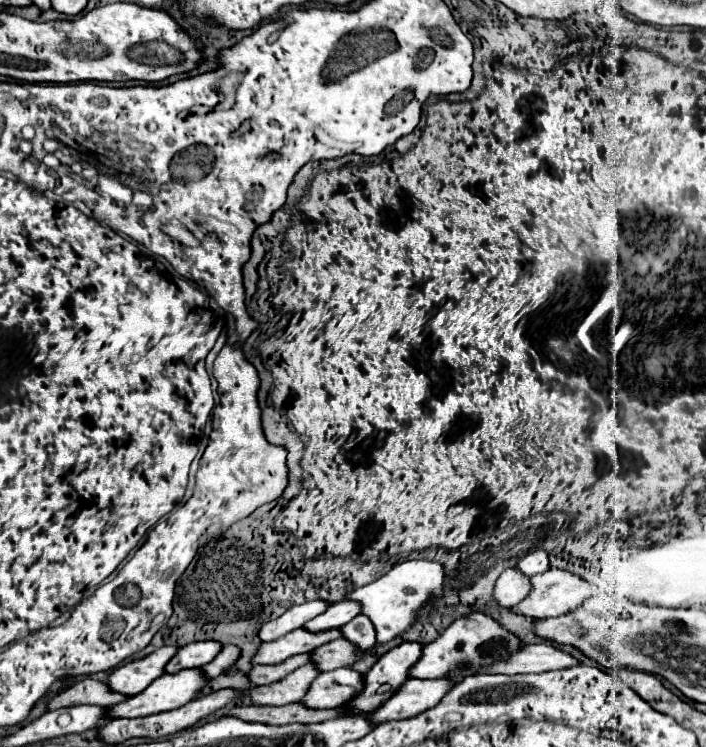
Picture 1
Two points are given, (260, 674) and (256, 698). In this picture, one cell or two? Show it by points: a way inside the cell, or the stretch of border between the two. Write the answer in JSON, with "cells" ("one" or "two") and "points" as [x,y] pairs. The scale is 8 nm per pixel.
{"cells":"two","points":[[253,686],[273,684],[275,681],[284,679],[289,673],[310,662]]}

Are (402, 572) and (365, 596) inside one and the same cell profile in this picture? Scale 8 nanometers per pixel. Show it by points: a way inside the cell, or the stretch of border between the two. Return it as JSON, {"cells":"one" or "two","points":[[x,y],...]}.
{"cells":"one","points":[[387,595]]}

